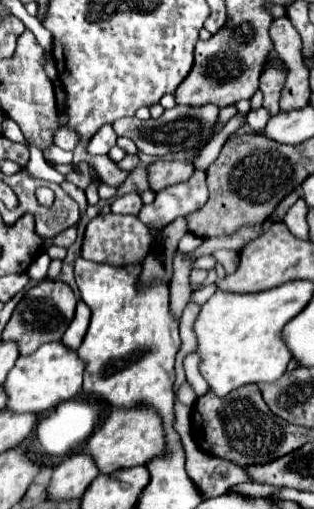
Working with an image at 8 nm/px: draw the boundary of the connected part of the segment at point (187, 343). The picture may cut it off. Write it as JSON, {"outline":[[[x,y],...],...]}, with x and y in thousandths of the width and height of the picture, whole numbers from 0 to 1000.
{"outline":[[[602,593],[573,627],[570,652],[580,678],[557,707],[557,754],[564,754],[564,758],[557,758],[557,766],[564,766],[564,762],[570,762],[570,758],[576,758],[592,745],[583,723],[583,705],[596,695],[621,690],[627,684],[627,666],[621,654],[615,652],[615,633],[621,631],[634,609],[634,599],[618,593]]]}

